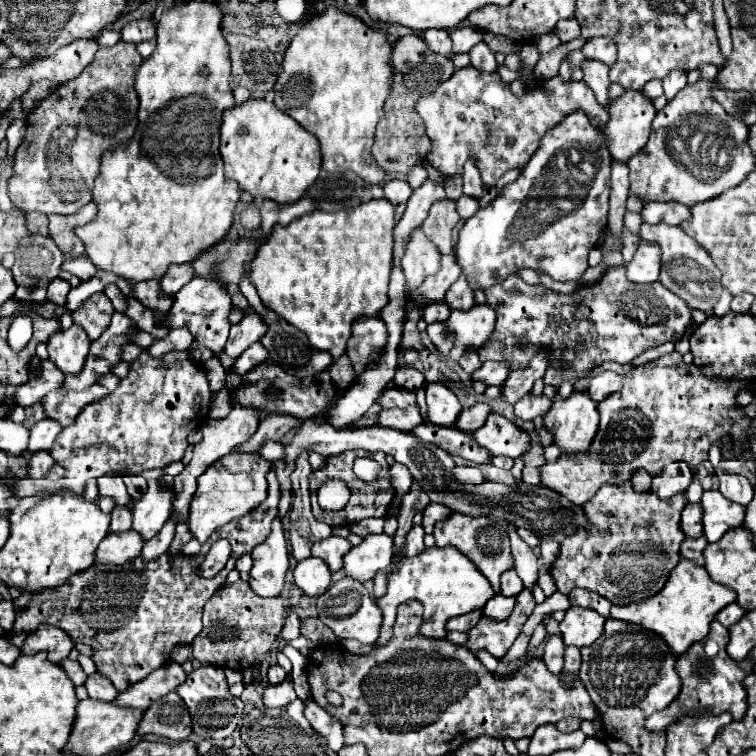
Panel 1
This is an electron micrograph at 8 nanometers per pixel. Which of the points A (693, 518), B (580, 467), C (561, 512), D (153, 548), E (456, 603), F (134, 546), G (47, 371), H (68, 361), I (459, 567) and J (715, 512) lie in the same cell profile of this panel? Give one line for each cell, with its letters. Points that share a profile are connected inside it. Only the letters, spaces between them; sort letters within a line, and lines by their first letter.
A
B
C
D
E I
F
G
H
J

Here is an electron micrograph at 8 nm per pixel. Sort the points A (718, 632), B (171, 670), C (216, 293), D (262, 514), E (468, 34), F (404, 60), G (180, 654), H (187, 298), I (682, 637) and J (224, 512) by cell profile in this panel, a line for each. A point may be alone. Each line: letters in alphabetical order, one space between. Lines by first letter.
A
B
C H
D
E
F
G
I
J

